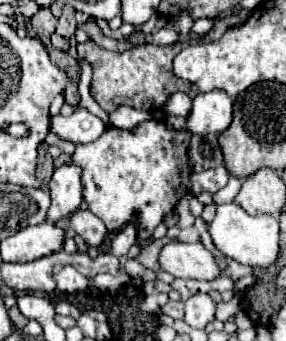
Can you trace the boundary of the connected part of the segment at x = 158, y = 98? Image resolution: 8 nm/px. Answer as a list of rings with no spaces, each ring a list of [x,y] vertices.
[[[89,41],[85,43],[85,55],[79,55],[81,59],[89,61],[93,69],[93,81],[91,81],[91,95],[93,99],[105,109],[105,111],[115,111],[121,105],[133,107],[133,109],[143,109],[143,111],[157,111],[165,105],[171,93],[175,91],[185,91],[189,93],[191,83],[181,81],[175,77],[171,65],[175,55],[190,44],[189,41],[179,41],[175,45],[139,45],[121,53],[101,49],[97,43]]]

